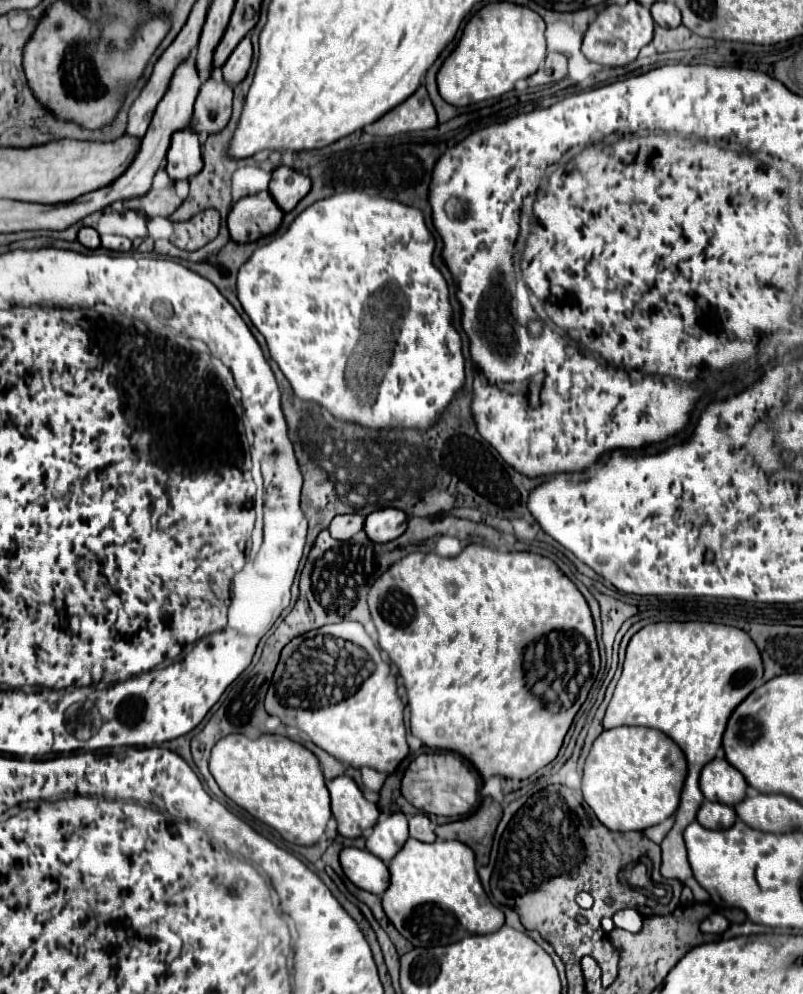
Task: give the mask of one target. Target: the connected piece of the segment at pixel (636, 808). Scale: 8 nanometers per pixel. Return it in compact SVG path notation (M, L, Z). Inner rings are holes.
M654 728L604 730L586 758L582 794L598 820L614 832L646 830L672 816L688 774L680 746Z

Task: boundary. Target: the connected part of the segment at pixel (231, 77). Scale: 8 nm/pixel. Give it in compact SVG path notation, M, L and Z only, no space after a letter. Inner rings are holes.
M246 36L236 46L236 50L230 54L230 58L226 60L226 64L222 66L224 82L228 82L230 86L240 84L246 78L246 74L248 74L250 62L252 62L252 44L250 44L250 38Z

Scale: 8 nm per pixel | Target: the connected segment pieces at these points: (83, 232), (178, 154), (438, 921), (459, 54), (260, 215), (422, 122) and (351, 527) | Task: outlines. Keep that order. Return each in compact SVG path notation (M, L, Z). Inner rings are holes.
M80 228L78 232L78 242L90 250L96 250L100 246L100 236L94 228Z
M188 128L176 132L166 156L166 172L170 180L188 180L190 176L198 174L198 170L202 170L198 134Z
M410 838L404 844L404 848L394 856L394 860L390 864L390 876L392 876L390 886L382 894L384 912L390 918L390 922L394 924L394 928L406 940L410 940L414 946L422 946L422 948L446 946L446 944L454 944L466 936L496 932L504 924L504 912L498 910L496 906L492 906L492 902L488 900L488 896L480 884L480 878L478 878L476 866L474 866L474 852L462 842L438 840L432 844L424 844L424 842Z
M486 4L468 20L456 50L442 62L436 76L440 96L452 106L466 106L510 92L520 78L528 78L542 66L546 56L544 30L544 20L526 6Z
M268 192L240 198L228 214L228 230L234 242L254 242L274 234L282 222L282 210Z
M422 84L410 98L406 98L406 102L398 104L398 108L386 112L382 118L366 126L364 132L374 136L394 136L400 132L428 130L436 124L436 110L426 92L426 86Z
M344 514L344 516L336 516L330 526L328 526L328 532L330 536L334 536L334 540L348 540L350 536L354 536L356 532L362 530L362 524L364 524L364 518L358 516L358 514Z

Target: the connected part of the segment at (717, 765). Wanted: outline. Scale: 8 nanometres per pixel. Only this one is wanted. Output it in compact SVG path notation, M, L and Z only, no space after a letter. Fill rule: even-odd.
M714 758L704 766L700 776L700 790L712 802L724 802L736 806L746 798L746 780L744 776L730 766L724 758Z

